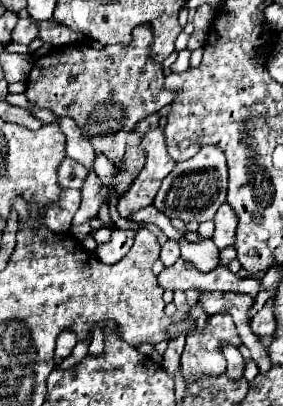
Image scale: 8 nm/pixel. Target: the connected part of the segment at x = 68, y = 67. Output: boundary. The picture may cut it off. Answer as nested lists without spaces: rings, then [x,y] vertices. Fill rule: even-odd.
[[[138,25],[130,45],[106,45],[100,49],[88,45],[56,48],[34,62],[28,75],[26,97],[36,107],[48,109],[54,115],[66,113],[66,117],[74,119],[94,151],[108,157],[122,173],[130,131],[134,131],[144,117],[160,111],[174,99],[164,87],[162,65],[150,61],[152,41],[154,31],[150,25]],[[62,85],[66,85],[66,89],[62,89]]]

